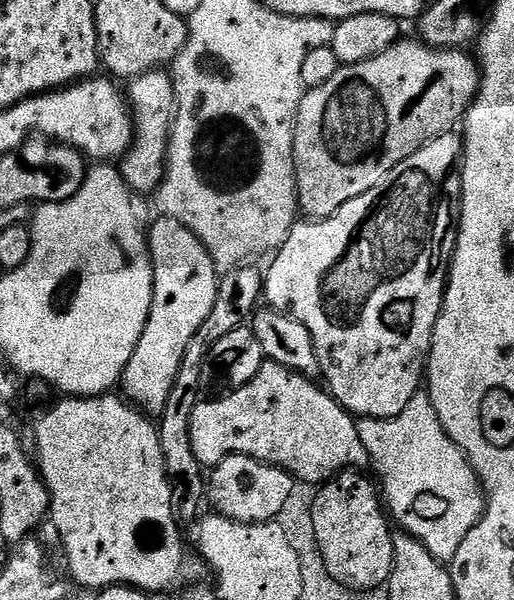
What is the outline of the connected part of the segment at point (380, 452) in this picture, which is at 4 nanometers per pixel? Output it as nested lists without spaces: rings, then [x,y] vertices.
[[[417,394],[394,418],[361,419],[358,434],[371,467],[376,467],[380,475],[378,484],[391,519],[397,520],[408,535],[421,540],[436,560],[451,562],[462,546],[462,538],[484,517],[486,497],[471,462],[446,434],[432,399]]]

